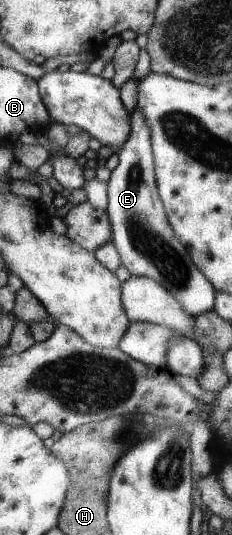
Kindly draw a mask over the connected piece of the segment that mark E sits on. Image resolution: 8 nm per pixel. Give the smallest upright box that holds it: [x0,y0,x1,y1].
[105,105,215,317]

